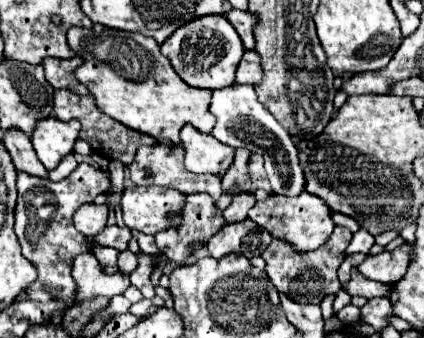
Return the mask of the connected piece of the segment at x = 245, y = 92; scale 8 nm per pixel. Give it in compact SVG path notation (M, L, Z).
M233 84L229 88L221 88L221 90L213 92L211 112L217 118L217 124L211 134L219 142L223 142L231 148L249 148L251 152L257 152L265 158L265 172L267 172L267 178L269 178L275 194L299 196L305 190L305 174L299 166L295 144L293 144L291 136L285 132L285 128L257 100L253 86Z

